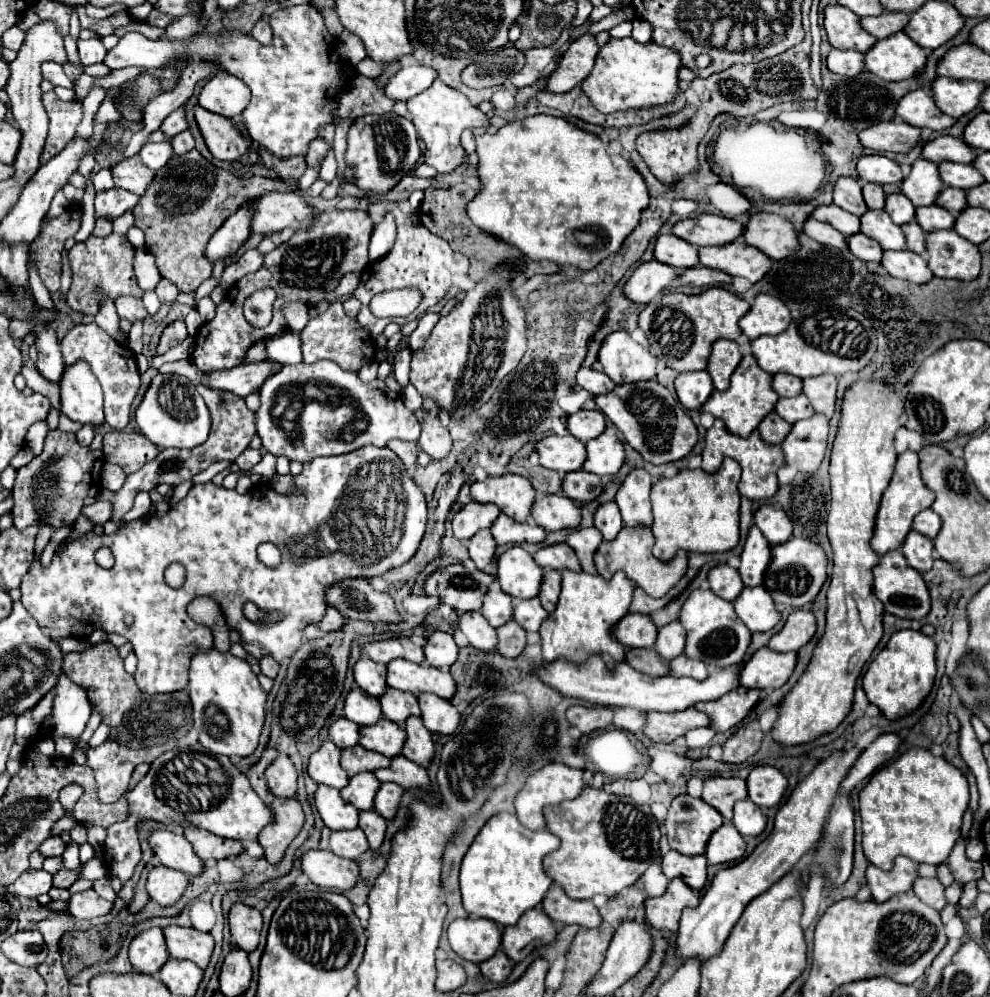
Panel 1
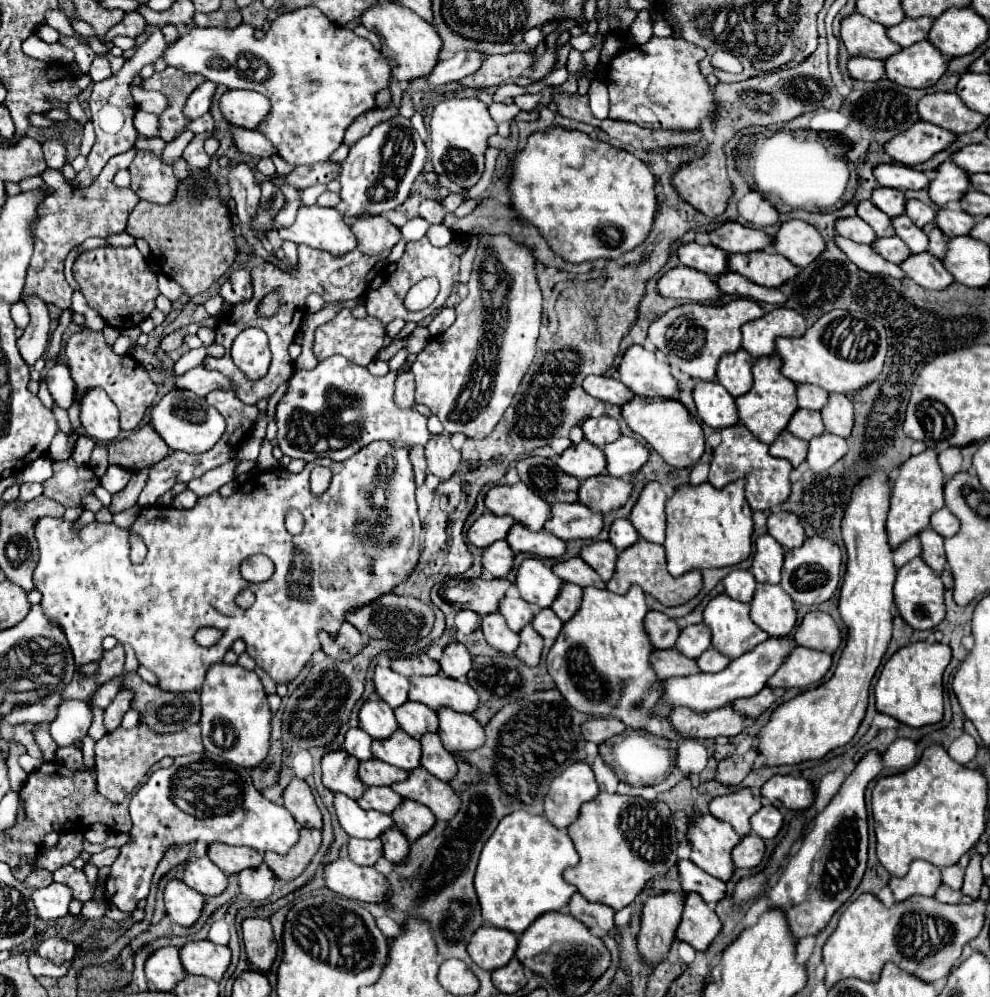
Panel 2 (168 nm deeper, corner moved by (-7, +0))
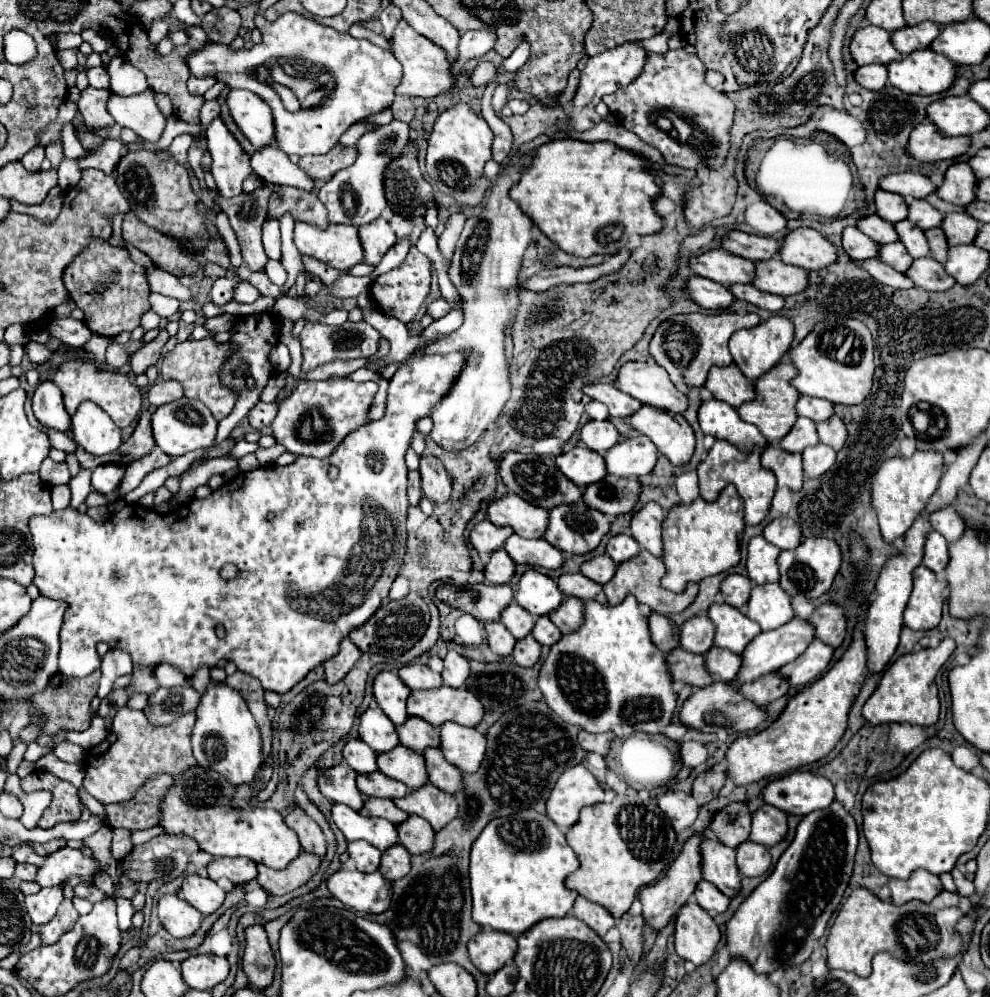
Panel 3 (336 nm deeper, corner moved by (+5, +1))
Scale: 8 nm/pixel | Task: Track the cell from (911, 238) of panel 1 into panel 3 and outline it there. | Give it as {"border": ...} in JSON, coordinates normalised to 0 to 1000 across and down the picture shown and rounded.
{"border":[[[940,229],[934,233],[936,241],[938,241],[938,247],[940,247],[940,259],[944,259],[946,263],[955,263],[957,261],[957,251],[959,251],[959,245],[955,241],[955,233],[953,229]]]}

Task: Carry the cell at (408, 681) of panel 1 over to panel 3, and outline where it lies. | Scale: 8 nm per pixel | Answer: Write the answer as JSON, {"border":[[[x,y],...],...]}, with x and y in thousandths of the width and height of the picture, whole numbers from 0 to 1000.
{"border":[[[441,690],[441,692],[423,692],[413,698],[411,706],[413,718],[421,718],[437,728],[447,724],[460,724],[466,728],[480,730],[490,716],[490,710],[482,698],[470,690]]]}

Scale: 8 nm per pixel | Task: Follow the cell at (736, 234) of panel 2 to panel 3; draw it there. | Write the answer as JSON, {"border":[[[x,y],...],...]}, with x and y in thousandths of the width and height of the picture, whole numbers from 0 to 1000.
{"border":[[[736,233],[730,241],[730,251],[736,251],[748,259],[761,261],[761,263],[769,263],[769,261],[777,261],[781,257],[785,257],[789,249],[789,243],[785,243],[783,239],[775,239],[775,237],[763,237],[763,235],[753,235],[753,233]]]}

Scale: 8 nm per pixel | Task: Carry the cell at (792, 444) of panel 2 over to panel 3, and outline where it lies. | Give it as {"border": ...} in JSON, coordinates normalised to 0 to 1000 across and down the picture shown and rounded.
{"border":[[[777,447],[769,455],[769,465],[773,471],[779,471],[785,477],[787,489],[793,487],[799,493],[807,493],[811,489],[809,455],[797,455],[785,447]]]}

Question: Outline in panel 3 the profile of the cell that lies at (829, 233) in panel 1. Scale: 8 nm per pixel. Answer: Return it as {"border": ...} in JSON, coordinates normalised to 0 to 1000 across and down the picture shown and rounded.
{"border":[[[880,259],[880,261],[874,261],[874,263],[866,263],[866,267],[874,269],[886,283],[890,283],[890,285],[894,285],[894,287],[912,289],[912,291],[924,287],[914,275],[910,275],[910,273],[906,273],[906,271],[902,271],[902,269],[898,269],[898,265],[894,265],[894,263],[888,261],[888,259]]]}

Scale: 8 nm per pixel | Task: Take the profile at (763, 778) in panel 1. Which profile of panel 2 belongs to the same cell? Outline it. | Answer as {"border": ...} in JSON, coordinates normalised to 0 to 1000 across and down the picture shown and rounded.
{"border":[[[781,777],[771,789],[769,797],[777,801],[785,811],[815,811],[823,797],[819,793],[819,785],[811,779],[801,777]]]}

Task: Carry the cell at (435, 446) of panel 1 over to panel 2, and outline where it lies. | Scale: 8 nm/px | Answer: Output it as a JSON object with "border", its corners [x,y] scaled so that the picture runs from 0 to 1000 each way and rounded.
{"border":[[[435,436],[433,444],[429,446],[431,470],[439,474],[443,480],[454,480],[462,466],[464,466],[464,452],[456,446],[452,436]]]}

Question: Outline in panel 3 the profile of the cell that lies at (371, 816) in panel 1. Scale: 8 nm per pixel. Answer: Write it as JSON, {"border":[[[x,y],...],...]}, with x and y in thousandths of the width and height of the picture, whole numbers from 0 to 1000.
{"border":[[[399,847],[397,851],[393,851],[389,857],[387,857],[387,863],[385,863],[385,869],[383,869],[383,875],[391,881],[391,883],[403,883],[407,879],[413,877],[413,871],[415,871],[415,859],[413,855],[405,849],[405,847]]]}

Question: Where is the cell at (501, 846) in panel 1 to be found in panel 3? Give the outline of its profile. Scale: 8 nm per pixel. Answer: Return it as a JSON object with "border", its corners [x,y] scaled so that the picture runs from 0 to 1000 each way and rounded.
{"border":[[[526,812],[514,820],[496,822],[484,837],[476,851],[476,897],[478,897],[478,923],[486,929],[524,939],[551,921],[569,921],[577,915],[583,895],[571,891],[571,881],[585,871],[579,851],[573,847],[571,837],[551,816],[540,812]]]}

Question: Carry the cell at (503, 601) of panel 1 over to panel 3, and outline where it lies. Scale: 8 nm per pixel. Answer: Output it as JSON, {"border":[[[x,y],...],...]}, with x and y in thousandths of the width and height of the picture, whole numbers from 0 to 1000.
{"border":[[[516,604],[514,610],[510,610],[510,614],[506,616],[506,624],[514,630],[514,634],[522,642],[526,642],[526,640],[530,640],[530,638],[536,636],[540,622],[542,620],[538,616],[530,614],[530,610],[526,610],[522,604]]]}

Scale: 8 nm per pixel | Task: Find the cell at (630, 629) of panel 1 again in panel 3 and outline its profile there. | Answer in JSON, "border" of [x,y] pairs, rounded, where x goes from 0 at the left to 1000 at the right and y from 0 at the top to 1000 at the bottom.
{"border":[[[660,614],[656,618],[656,630],[658,630],[660,646],[668,654],[678,654],[680,650],[686,648],[686,636],[684,636],[680,624],[674,618],[668,618],[668,616],[662,616]]]}

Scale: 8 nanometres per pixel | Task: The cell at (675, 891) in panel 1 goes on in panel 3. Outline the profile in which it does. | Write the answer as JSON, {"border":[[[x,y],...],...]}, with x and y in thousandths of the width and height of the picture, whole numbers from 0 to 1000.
{"border":[[[692,907],[682,927],[682,953],[690,963],[702,969],[712,967],[726,947],[726,929],[704,907]]]}

